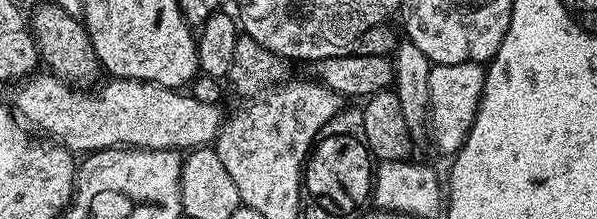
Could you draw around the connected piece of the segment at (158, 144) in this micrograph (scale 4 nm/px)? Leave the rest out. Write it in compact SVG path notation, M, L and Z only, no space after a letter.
M56 74L39 75L21 84L16 111L42 128L50 141L65 145L74 154L96 154L122 146L129 150L192 150L212 145L221 131L220 103L207 105L196 101L192 94L184 96L184 91L176 88L164 88L147 80L113 78L98 92L80 92L80 87L70 86Z

